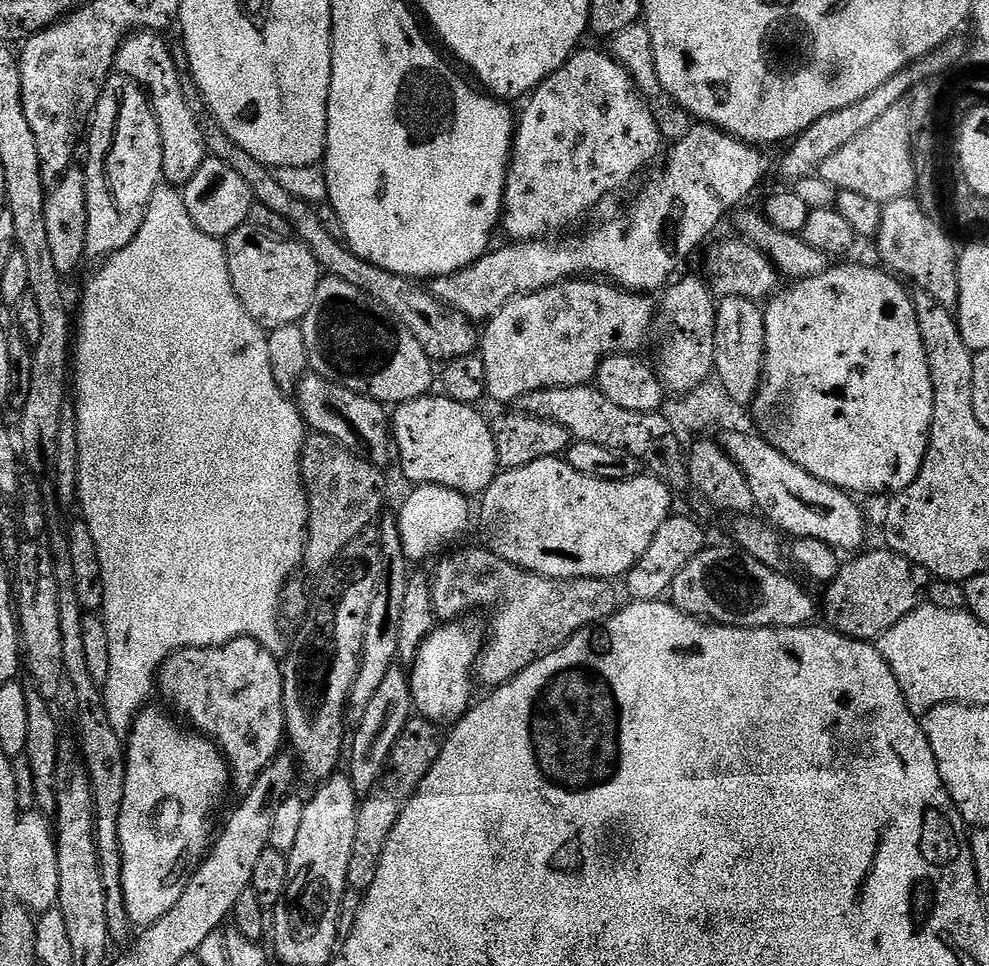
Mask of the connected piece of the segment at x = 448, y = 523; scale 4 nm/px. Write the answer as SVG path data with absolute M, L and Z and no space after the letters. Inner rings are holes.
M436 484L419 485L412 492L405 500L396 521L405 559L415 564L443 555L442 552L448 546L458 541L468 526L470 510L467 497Z

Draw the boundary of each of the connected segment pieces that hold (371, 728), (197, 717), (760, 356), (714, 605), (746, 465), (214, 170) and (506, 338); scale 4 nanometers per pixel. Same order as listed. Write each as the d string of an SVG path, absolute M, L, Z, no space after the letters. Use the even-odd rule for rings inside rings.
M393 666L390 674L386 674L386 679L378 685L374 699L370 701L370 707L366 710L366 714L362 714L362 722L354 729L353 736L356 737L353 740L351 737L350 740L352 761L349 762L347 771L350 773L350 779L357 794L367 794L379 782L380 775L384 772L384 764L392 749L393 738L402 734L413 712L409 673L403 667Z
M243 636L217 648L183 648L175 652L160 667L158 692L164 695L165 702L169 704L167 707L177 717L185 716L199 735L211 740L220 749L228 764L231 787L235 791L237 788L237 793L249 792L254 782L258 782L262 770L279 757L276 755L280 752L280 743L283 745L286 740L284 673L281 661L256 640L247 640Z
M739 298L721 299L716 306L713 340L714 376L719 387L736 405L751 405L756 389L760 387L760 377L764 375L764 313L761 305Z
M704 550L680 569L670 587L674 607L726 628L802 628L813 623L812 600L790 577L733 552Z
M736 431L725 435L729 436L722 441L722 448L728 459L739 468L743 483L748 483L748 492L761 512L757 513L767 523L781 533L789 532L793 538L816 539L826 543L840 554L856 554L865 547L864 516L849 493L814 479L809 472L790 462L762 438L743 436Z
M205 159L204 165L198 170L198 174L194 174L194 178L190 178L190 182L184 185L182 195L184 197L184 205L188 211L188 217L191 218L198 231L207 236L226 238L231 232L236 232L245 227L252 215L254 201L250 186L246 186L243 178L238 174L234 174L234 170L230 170L221 160Z
M569 278L559 284L551 284L549 288L543 288L542 291L540 292L532 292L528 296L520 296L516 300L510 301L506 306L502 306L502 310L498 310L498 314L494 317L492 317L491 320L487 321L486 327L488 328L485 330L485 332L482 332L482 339L479 341L478 344L478 355L480 357L480 361L484 364L484 370L486 372L486 384L484 386L484 390L487 396L487 399L490 401L492 400L497 400L498 403L500 404L508 404L511 402L516 402L519 401L521 396L525 396L526 394L530 394L531 392L537 392L538 390L542 390L543 388L578 388L584 385L587 385L589 381L595 377L596 372L600 369L600 363L605 360L606 357L608 356L623 356L625 354L636 354L639 353L641 350L639 349L640 347L643 346L644 343L647 342L648 340L648 331L651 333L654 328L654 304L652 301L652 304L647 295L644 294L631 294L628 292L625 292L623 290L619 290L617 287L614 286L609 286L607 283L604 282L596 282L600 284L591 284L590 281L591 279L588 278Z

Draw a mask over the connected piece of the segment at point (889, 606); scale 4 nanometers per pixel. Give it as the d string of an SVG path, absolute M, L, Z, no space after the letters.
M881 550L857 555L841 567L824 592L823 623L834 632L851 640L879 641L902 618L906 618L922 603L922 584L916 565L896 552Z

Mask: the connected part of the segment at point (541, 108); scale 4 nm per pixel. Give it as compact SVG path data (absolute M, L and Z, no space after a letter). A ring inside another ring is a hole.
M577 51L568 61L563 64L550 78L546 78L536 87L535 92L527 97L528 105L524 108L524 113L519 113L514 124L514 135L512 138L512 152L508 162L508 177L504 186L504 208L502 211L502 232L508 235L507 239L512 242L531 242L534 240L544 240L551 232L556 232L559 228L568 228L571 224L576 224L591 208L596 208L603 202L604 196L611 192L616 192L619 188L624 188L652 159L656 156L656 143L661 143L662 136L658 131L657 117L652 117L644 109L637 91L634 89L633 81L627 71L623 72L614 61L608 56L603 56L600 52Z

